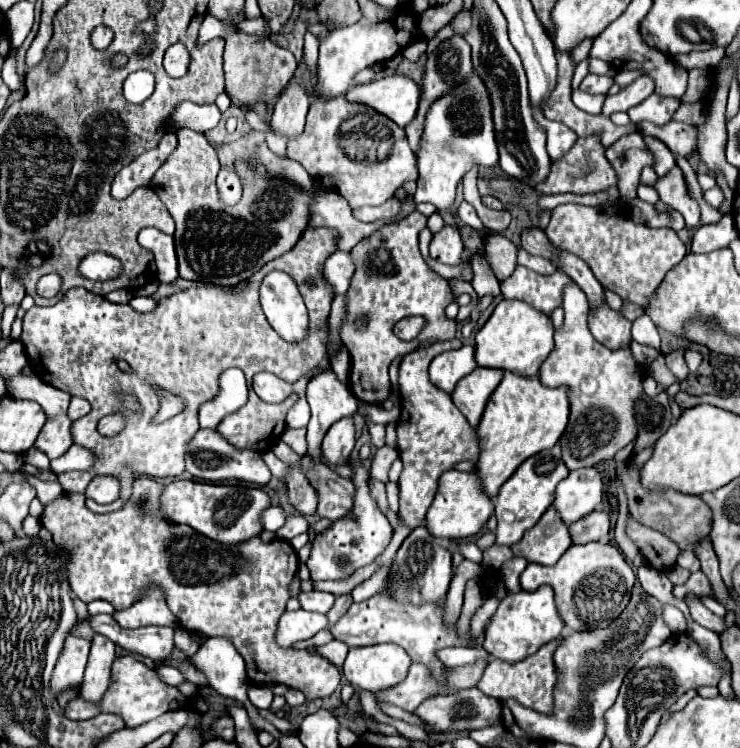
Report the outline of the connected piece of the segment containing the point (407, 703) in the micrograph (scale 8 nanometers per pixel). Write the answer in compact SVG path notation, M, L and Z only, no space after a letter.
M412 664L404 682L396 684L390 690L378 692L376 700L392 702L406 712L414 712L426 698L440 692L440 682L432 676L426 664Z

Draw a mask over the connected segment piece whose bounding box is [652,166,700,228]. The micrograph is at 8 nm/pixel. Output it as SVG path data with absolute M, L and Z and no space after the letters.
M676 166L674 170L670 170L666 176L660 176L652 188L656 188L660 200L668 206L672 206L674 210L678 210L684 218L686 218L686 226L694 228L700 220L700 208L698 204L688 196L686 192L686 182L684 176L680 172L680 168Z

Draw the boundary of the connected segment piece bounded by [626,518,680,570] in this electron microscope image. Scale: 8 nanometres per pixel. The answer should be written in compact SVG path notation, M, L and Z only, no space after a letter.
M634 518L628 520L626 534L642 550L642 554L648 558L648 564L652 568L668 570L676 564L676 556L680 554L680 548L664 534L660 534L644 524L638 524Z

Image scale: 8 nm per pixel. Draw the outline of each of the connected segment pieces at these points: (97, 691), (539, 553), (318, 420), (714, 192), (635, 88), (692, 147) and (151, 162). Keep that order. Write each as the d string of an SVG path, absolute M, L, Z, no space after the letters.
M94 634L92 636L92 648L90 648L90 658L88 658L88 666L84 672L84 684L80 688L80 694L86 700L100 700L102 694L108 688L110 682L110 666L114 660L114 644L112 640L108 640L106 636Z
M550 506L544 516L532 526L518 544L512 546L514 556L522 556L528 562L552 566L572 546L568 526L560 520L556 510Z
M324 368L308 382L306 398L312 408L312 418L308 422L308 456L320 460L318 452L324 434L336 420L356 412L356 396L336 378L332 368Z
M716 184L714 188L710 188L708 192L704 192L704 196L706 196L706 200L714 206L714 208L720 208L722 206L722 202L724 202L724 194L722 194L722 188Z
M640 76L632 84L620 88L618 94L606 96L602 114L610 116L612 112L626 112L628 108L632 108L632 106L640 104L642 100L646 100L652 92L654 92L654 84L652 84L650 76Z
M670 120L660 128L654 122L638 122L638 132L662 140L674 154L684 158L696 156L696 128L690 124Z
M166 132L160 138L160 142L158 142L158 146L154 150L144 152L142 156L138 156L136 160L132 160L132 164L128 164L126 168L122 168L114 176L110 194L116 200L122 200L128 194L132 194L136 188L148 186L152 182L152 176L156 174L156 170L174 152L174 148L176 148L176 134L174 132Z

